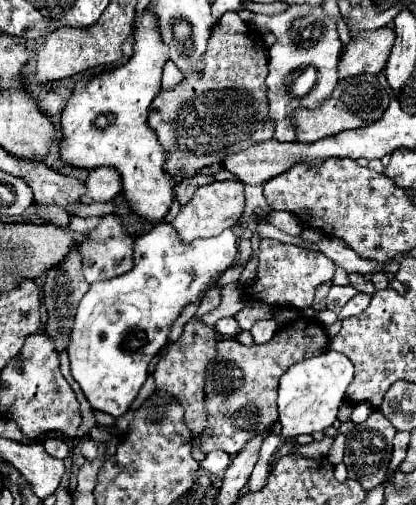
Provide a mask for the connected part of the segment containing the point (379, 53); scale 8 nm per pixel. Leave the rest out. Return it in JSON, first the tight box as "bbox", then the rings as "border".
{"bbox":[339,27,395,79],"border":[[[381,27],[375,31],[361,31],[351,37],[351,43],[345,47],[339,61],[339,79],[361,75],[361,73],[379,73],[383,71],[389,53],[395,43],[395,31]]]}

